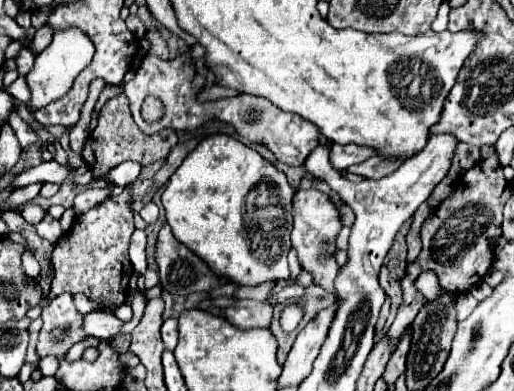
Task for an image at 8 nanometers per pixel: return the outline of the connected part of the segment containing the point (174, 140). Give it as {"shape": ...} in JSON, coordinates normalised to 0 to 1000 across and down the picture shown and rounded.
{"shape":[[[232,243],[232,248],[220,248],[212,253],[196,289],[193,289],[193,320],[173,340],[169,350],[169,366],[161,376],[161,407],[165,417],[173,422],[173,432],[181,437],[181,453],[200,453],[208,448],[220,427],[228,427],[232,417],[239,412],[267,412],[274,422],[290,422],[290,417],[302,417],[302,412],[317,412],[325,407],[329,386],[348,366],[348,350],[340,335],[325,330],[317,340],[305,340],[305,345],[278,345],[270,335],[270,325],[263,320],[259,299],[255,299],[255,284],[251,284],[251,258],[243,243]]]}

